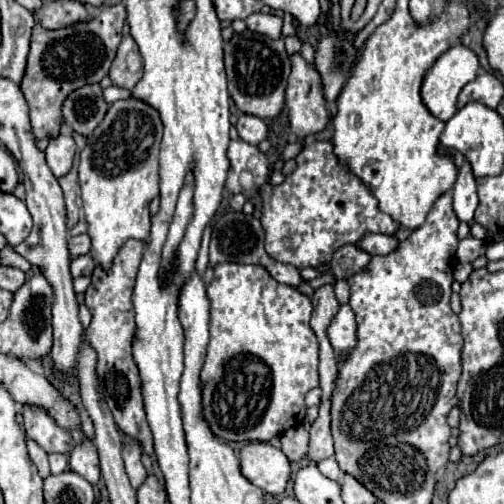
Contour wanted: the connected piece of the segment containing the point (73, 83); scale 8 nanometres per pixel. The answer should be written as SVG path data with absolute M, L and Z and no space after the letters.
M122 3L112 7L98 9L96 17L90 23L76 23L64 29L48 31L36 25L30 43L28 55L28 69L22 81L22 93L30 107L30 121L32 133L38 139L42 137L56 137L62 125L62 101L80 85L98 83L102 77L108 75L108 69L116 57L116 49L122 41L122 27L126 23L126 7Z

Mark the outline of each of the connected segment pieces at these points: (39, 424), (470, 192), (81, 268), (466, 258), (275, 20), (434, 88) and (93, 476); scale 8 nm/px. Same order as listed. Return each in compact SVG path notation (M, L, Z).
M24 405L22 407L24 415L24 429L30 439L34 439L46 453L68 453L72 437L64 429L60 429L48 413L44 413L38 407Z
M468 161L458 171L458 179L452 187L452 197L454 197L454 211L458 219L472 223L474 211L478 207L478 195L476 195L476 179Z
M88 253L88 255L76 257L76 259L72 261L72 265L70 265L70 271L72 271L72 277L80 277L80 275L92 275L94 267L96 267L96 261L94 261L94 257Z
M466 237L460 241L458 245L458 251L456 251L456 259L460 263L472 263L474 259L478 259L480 255L484 255L486 251L486 245L484 241L476 239L476 237Z
M254 13L246 19L246 25L250 31L266 35L270 39L280 39L282 33L282 17L278 15L264 15L264 13Z
M462 43L450 47L444 55L440 55L440 59L424 75L424 85L422 85L422 97L424 97L424 103L428 105L430 113L436 115L442 121L448 121L450 117L454 117L458 95L460 95L464 85L468 85L470 81L476 79L478 69L480 69L480 63L478 63L476 53L470 47L462 45Z
M84 443L82 447L74 447L70 453L70 467L84 479L88 479L92 485L100 479L100 467L98 467L98 453L92 447L92 443Z

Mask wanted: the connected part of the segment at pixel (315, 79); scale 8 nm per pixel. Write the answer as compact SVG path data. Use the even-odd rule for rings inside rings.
M292 55L292 73L286 89L286 105L292 133L308 137L328 125L324 87L320 73L308 65L302 55Z

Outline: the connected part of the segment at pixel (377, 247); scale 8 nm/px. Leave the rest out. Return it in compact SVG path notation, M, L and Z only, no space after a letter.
M370 233L362 241L358 241L358 247L368 251L370 255L388 255L388 253L396 251L398 245L400 245L398 239L392 235L374 235L374 233Z

